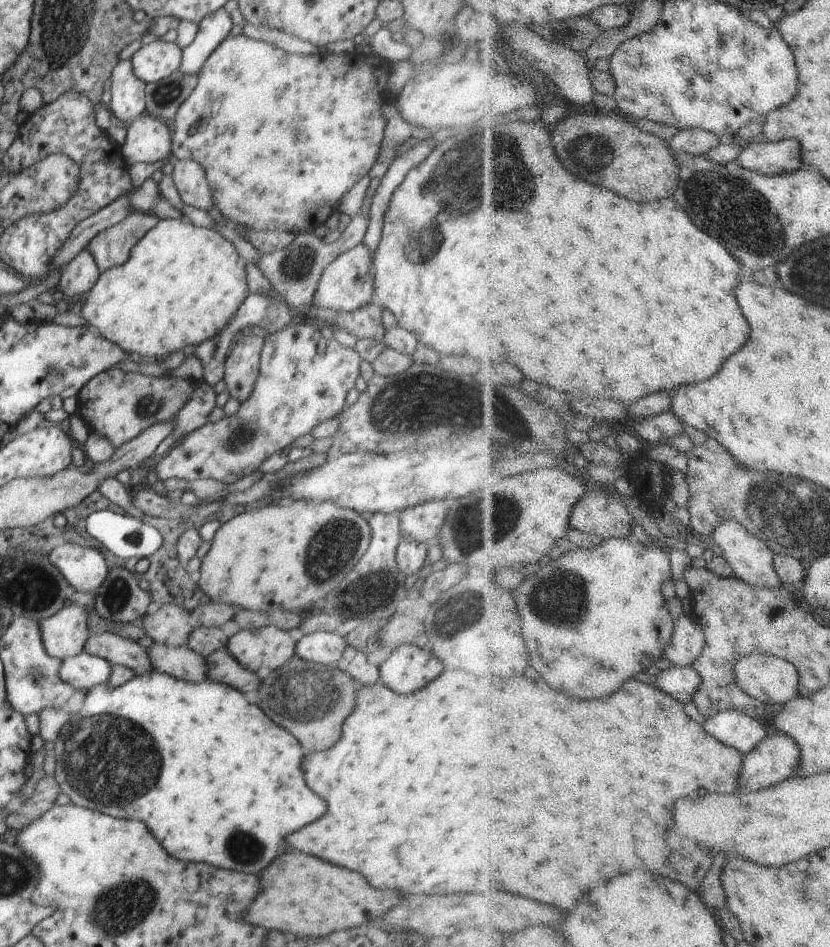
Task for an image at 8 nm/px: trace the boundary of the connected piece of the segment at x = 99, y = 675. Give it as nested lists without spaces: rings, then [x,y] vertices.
[[[86,652],[61,661],[58,676],[62,682],[82,691],[104,684],[112,672],[112,664],[104,658]]]

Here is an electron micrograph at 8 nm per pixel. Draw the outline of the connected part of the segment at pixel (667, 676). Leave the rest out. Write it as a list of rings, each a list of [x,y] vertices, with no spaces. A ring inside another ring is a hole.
[[[674,665],[671,669],[662,672],[657,678],[656,685],[666,690],[666,693],[674,695],[674,698],[678,698],[680,702],[689,705],[702,690],[704,681],[704,676],[697,667]]]

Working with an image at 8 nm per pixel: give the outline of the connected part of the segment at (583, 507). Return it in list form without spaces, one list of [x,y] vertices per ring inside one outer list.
[[[591,490],[586,498],[578,502],[573,514],[573,528],[604,540],[630,539],[635,522],[623,498],[614,490]]]

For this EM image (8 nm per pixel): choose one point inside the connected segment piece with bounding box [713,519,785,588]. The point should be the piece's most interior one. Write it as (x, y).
(752, 559)

